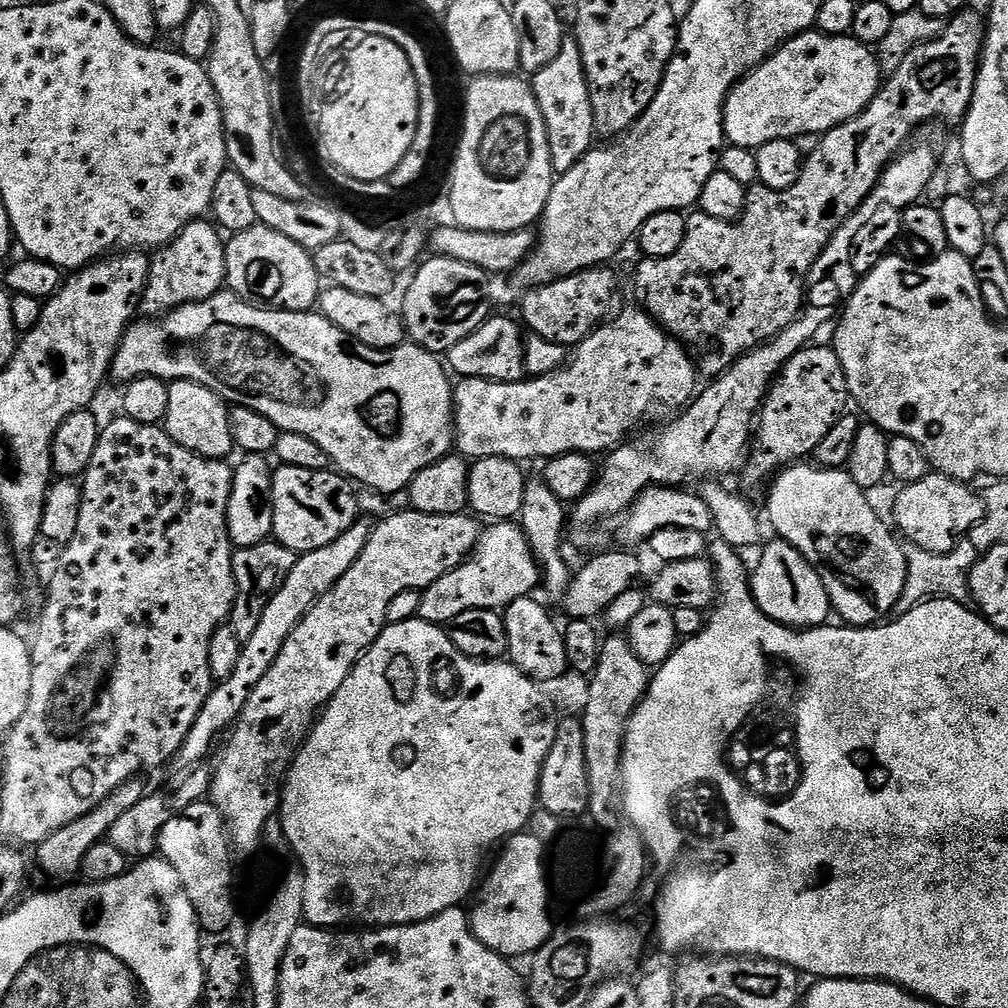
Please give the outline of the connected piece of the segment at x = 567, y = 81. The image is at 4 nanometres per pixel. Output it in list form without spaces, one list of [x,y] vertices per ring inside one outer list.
[[[565,39],[558,58],[554,58],[550,66],[535,73],[530,83],[534,98],[538,102],[538,110],[542,110],[542,118],[546,122],[553,173],[574,170],[574,166],[578,166],[583,156],[592,151],[594,141],[597,139],[586,70],[582,66],[582,54],[578,50],[575,39]]]

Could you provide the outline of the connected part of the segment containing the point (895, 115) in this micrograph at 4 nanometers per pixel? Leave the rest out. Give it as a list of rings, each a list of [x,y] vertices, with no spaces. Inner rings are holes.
[[[965,10],[955,17],[945,27],[944,31],[934,40],[928,40],[925,44],[919,44],[914,50],[910,50],[910,54],[906,54],[906,58],[902,62],[902,66],[898,66],[898,70],[893,76],[887,77],[883,81],[882,87],[877,92],[874,99],[870,102],[870,106],[865,112],[860,112],[852,120],[847,120],[844,124],[840,124],[836,128],[832,128],[829,132],[823,133],[819,137],[820,140],[816,144],[816,149],[811,153],[807,153],[804,165],[802,166],[802,174],[798,178],[798,182],[794,182],[794,186],[790,186],[790,190],[770,190],[763,186],[752,186],[747,189],[748,197],[744,203],[744,212],[740,215],[740,219],[733,222],[730,220],[719,220],[718,218],[710,218],[704,212],[696,210],[687,217],[688,225],[686,226],[686,238],[682,238],[682,246],[678,246],[678,250],[674,250],[674,254],[670,254],[666,258],[641,259],[641,264],[636,268],[636,296],[639,307],[643,308],[661,328],[670,336],[675,336],[689,353],[694,357],[695,363],[698,365],[699,371],[708,375],[708,378],[721,376],[730,365],[736,361],[739,356],[744,356],[748,352],[752,352],[760,344],[767,344],[769,340],[774,339],[782,330],[786,330],[786,326],[790,326],[790,322],[794,322],[800,315],[806,304],[806,281],[808,272],[814,266],[814,262],[820,259],[822,250],[828,246],[828,239],[832,237],[844,223],[864,204],[865,200],[872,195],[876,184],[880,180],[885,168],[900,155],[902,149],[913,139],[912,131],[919,124],[924,124],[927,120],[941,120],[944,124],[959,125],[963,121],[964,115],[968,113],[968,107],[972,101],[974,94],[974,86],[976,85],[976,73],[982,55],[984,46],[984,37],[986,35],[986,24],[983,19],[980,20],[972,13],[972,10]]]

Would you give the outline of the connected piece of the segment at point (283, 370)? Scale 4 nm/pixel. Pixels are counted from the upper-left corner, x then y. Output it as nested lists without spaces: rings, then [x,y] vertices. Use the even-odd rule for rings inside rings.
[[[221,290],[201,304],[175,308],[167,316],[140,318],[129,324],[110,369],[111,379],[119,382],[143,376],[169,382],[198,382],[214,390],[229,405],[249,408],[270,418],[281,432],[306,434],[306,438],[326,450],[329,461],[349,481],[377,488],[380,494],[407,489],[427,464],[438,462],[453,451],[454,384],[447,375],[441,357],[417,344],[405,342],[397,348],[371,348],[338,330],[319,311],[285,312],[257,306],[241,300],[231,290]]]

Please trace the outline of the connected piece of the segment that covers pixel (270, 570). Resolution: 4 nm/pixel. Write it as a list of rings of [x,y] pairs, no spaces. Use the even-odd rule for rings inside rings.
[[[269,538],[263,544],[236,548],[232,553],[232,569],[236,583],[236,604],[232,607],[230,627],[234,630],[234,638],[242,642],[258,630],[258,621],[262,619],[262,610],[270,602],[270,598],[286,582],[286,574],[294,570],[294,562],[298,553]]]

